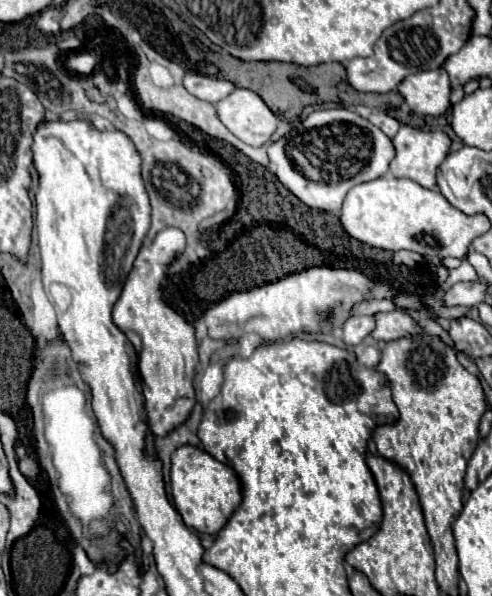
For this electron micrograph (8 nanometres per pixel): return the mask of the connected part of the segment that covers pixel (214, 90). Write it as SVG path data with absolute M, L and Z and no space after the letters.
M186 72L182 84L190 94L194 94L196 98L206 100L206 102L218 102L236 88L228 80L218 80L216 77L197 72L193 72L193 74L192 72Z

